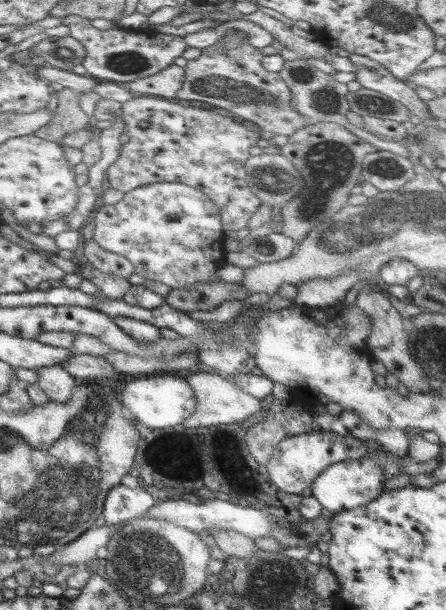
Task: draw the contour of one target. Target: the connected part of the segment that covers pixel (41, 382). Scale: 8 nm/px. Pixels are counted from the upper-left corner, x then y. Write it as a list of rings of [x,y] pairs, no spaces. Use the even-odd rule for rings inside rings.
[[[60,365],[36,368],[38,388],[44,392],[49,400],[54,402],[65,402],[72,394],[72,388],[77,386],[79,381],[72,378]]]

